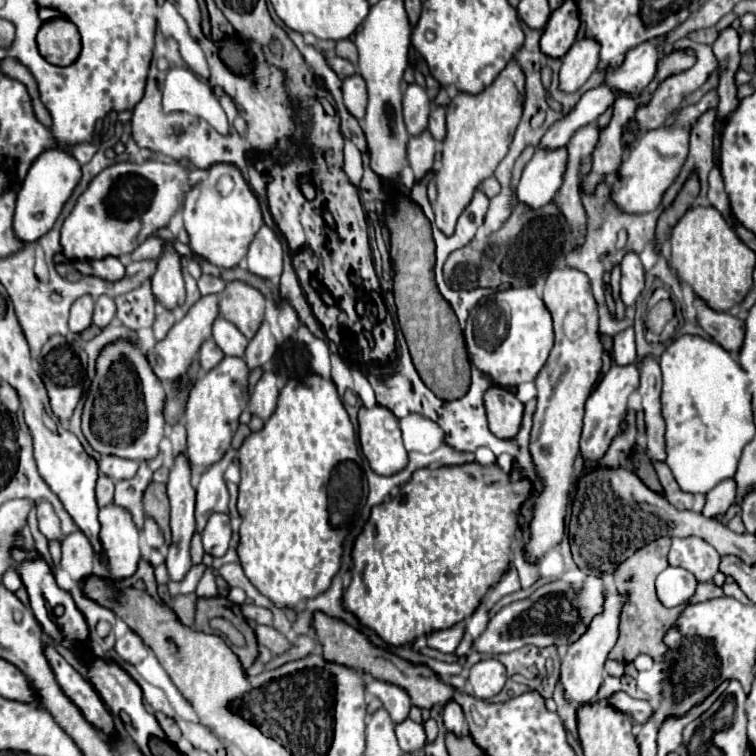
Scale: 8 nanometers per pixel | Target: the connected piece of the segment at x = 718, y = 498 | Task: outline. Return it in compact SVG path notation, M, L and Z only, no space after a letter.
M724 480L724 482L720 482L716 488L712 488L712 490L706 494L706 504L704 504L702 514L704 514L706 518L722 516L722 514L726 514L726 510L734 504L734 498L736 498L734 480Z

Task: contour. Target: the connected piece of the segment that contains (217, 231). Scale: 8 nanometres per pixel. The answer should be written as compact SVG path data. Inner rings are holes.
M214 164L208 172L210 172L208 180L204 180L202 184L196 184L196 186L186 194L184 212L182 212L182 216L184 216L184 228L186 228L188 236L190 236L190 248L192 248L194 254L202 256L204 260L208 260L210 264L214 264L214 266L218 266L218 268L234 268L234 266L238 266L238 262L246 256L250 242L254 240L258 228L262 226L260 204L258 204L254 192L248 188L246 180L242 178L242 174L240 174L240 170L238 170L236 166L232 166L232 164ZM224 176L228 176L230 182L232 182L232 186L230 186L228 190L220 186L220 180L222 180Z

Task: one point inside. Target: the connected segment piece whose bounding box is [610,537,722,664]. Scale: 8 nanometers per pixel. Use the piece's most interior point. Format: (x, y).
(644, 621)

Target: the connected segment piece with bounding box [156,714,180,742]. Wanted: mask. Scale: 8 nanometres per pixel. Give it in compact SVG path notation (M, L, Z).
M156 714L156 718L158 718L160 726L164 728L164 732L168 734L168 738L170 738L172 742L176 742L176 740L178 740L178 736L180 736L180 728L176 726L176 722L174 722L172 718L164 716L164 714Z

